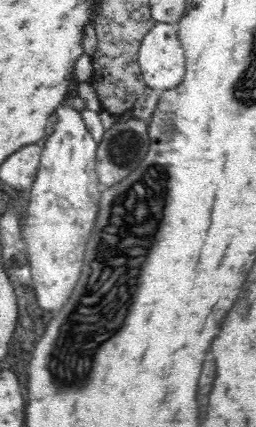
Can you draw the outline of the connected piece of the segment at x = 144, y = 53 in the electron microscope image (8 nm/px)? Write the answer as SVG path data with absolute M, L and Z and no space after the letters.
M156 22L142 41L138 61L148 88L160 94L177 88L186 70L177 25Z

